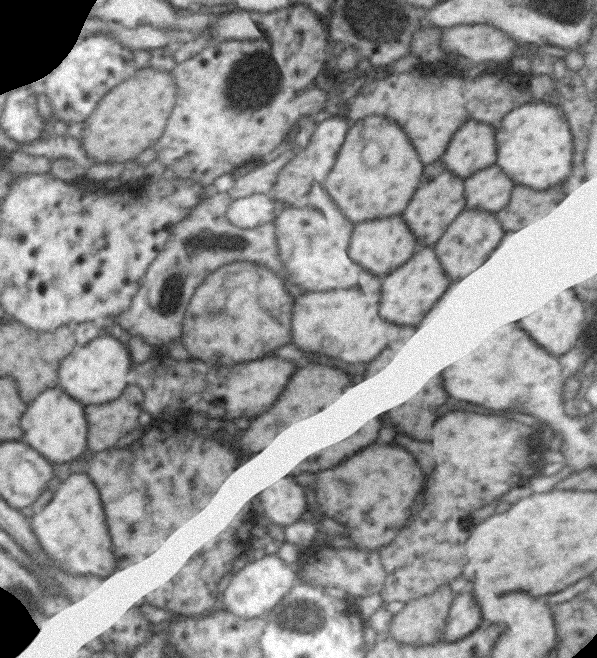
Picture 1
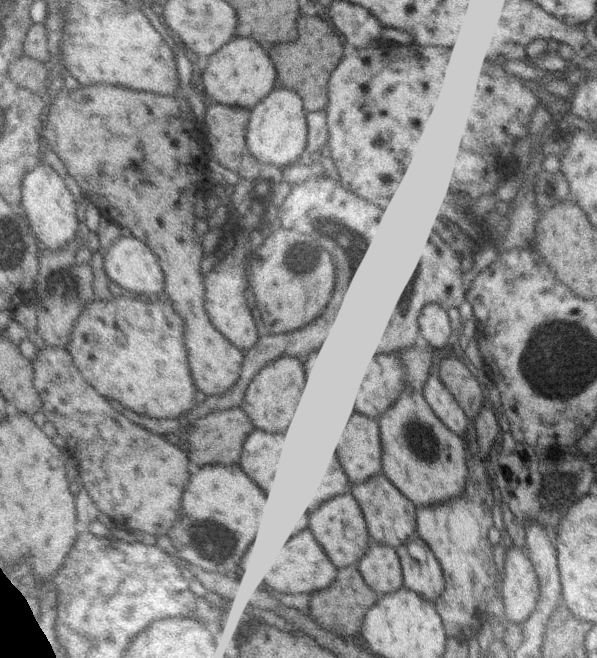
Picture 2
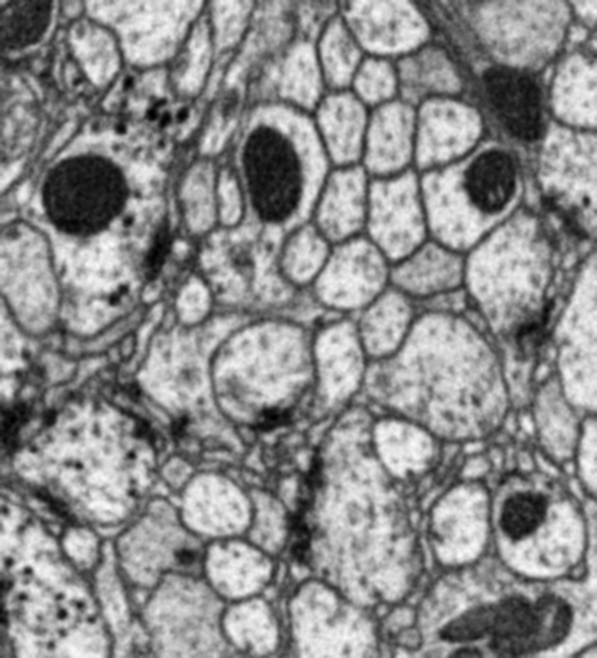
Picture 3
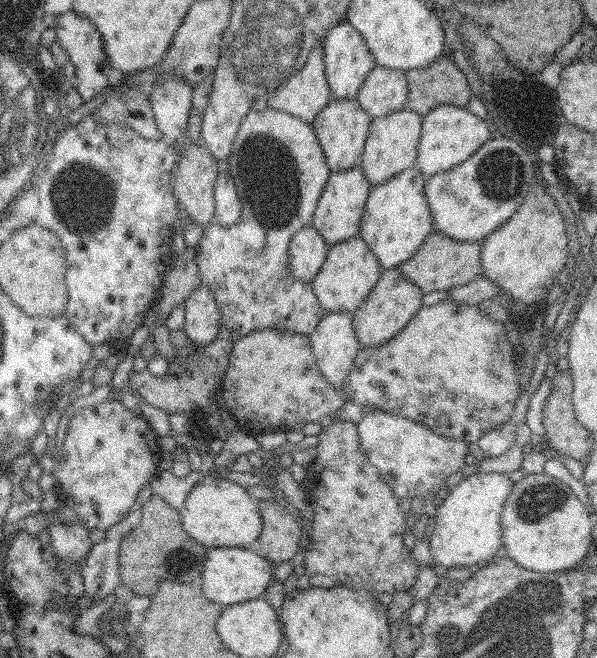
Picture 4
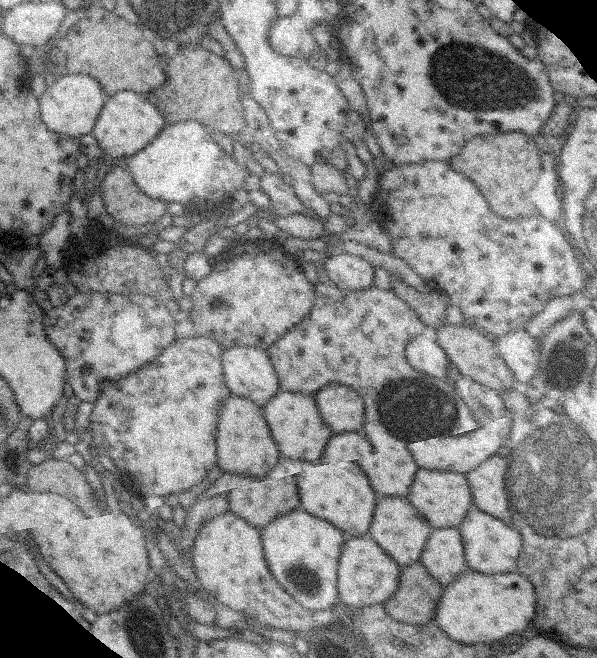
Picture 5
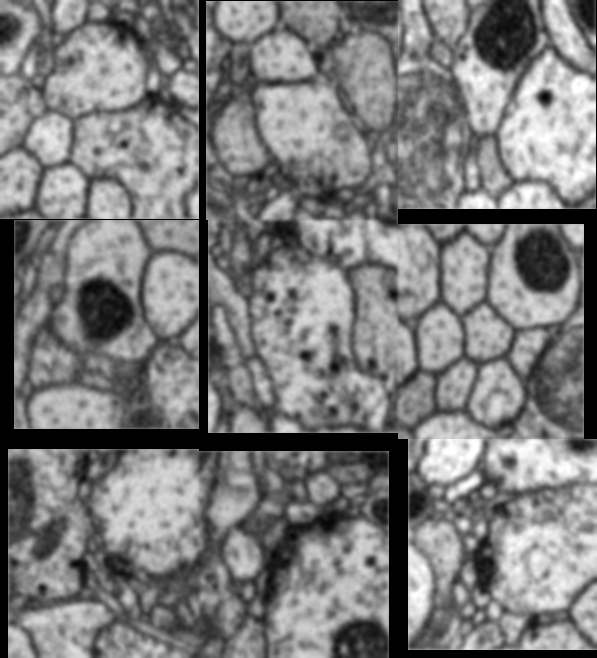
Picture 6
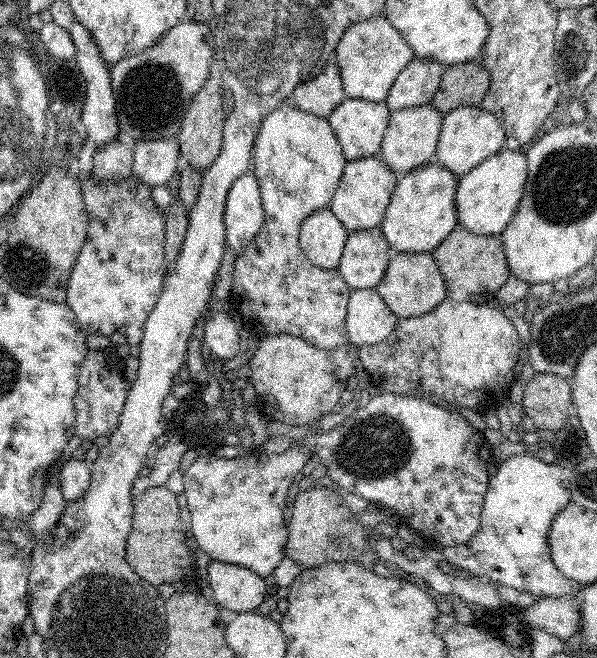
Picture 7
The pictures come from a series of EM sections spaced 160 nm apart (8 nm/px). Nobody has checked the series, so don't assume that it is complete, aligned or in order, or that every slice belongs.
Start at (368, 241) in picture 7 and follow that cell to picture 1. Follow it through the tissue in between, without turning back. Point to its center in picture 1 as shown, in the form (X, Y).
(351, 325)

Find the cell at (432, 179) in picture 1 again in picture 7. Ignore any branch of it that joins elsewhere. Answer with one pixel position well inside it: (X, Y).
(360, 127)

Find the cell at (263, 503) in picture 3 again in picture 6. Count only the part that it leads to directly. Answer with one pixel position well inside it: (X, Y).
(235, 142)

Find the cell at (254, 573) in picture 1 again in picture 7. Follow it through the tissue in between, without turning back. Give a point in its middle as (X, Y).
(514, 554)

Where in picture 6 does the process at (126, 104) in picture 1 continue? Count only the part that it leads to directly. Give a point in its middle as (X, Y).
(386, 306)

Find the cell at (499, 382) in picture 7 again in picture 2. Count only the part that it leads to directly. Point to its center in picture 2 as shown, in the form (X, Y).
(133, 355)

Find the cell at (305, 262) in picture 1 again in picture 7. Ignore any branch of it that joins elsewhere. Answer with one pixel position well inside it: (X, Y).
(323, 238)

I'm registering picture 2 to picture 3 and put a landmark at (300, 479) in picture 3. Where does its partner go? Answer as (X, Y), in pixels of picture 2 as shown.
(204, 201)

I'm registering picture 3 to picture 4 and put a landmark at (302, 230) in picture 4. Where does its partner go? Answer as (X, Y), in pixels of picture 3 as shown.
(311, 224)

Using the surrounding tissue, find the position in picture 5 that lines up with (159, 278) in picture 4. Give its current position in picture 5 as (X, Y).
(415, 257)

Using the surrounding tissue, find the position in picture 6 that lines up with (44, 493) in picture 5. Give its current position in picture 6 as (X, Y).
(413, 544)

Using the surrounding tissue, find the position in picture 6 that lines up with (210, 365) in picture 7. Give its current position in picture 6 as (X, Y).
(180, 55)

